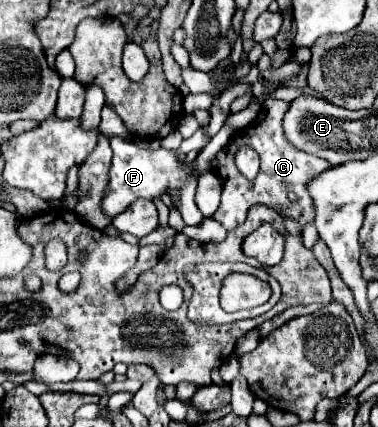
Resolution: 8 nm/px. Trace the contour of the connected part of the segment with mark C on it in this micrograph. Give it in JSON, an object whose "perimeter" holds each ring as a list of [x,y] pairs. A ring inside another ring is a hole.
{"perimeter":[[[267,99],[263,103],[259,115],[251,121],[251,125],[245,127],[239,137],[233,137],[211,161],[213,171],[223,179],[223,203],[219,205],[219,211],[213,215],[213,219],[219,221],[227,231],[241,225],[247,219],[247,211],[253,205],[267,205],[267,207],[275,209],[281,217],[295,219],[299,223],[299,229],[303,229],[307,223],[313,223],[313,219],[315,219],[315,205],[307,191],[307,183],[311,179],[315,179],[317,175],[321,175],[323,171],[331,169],[333,165],[321,157],[295,149],[295,145],[291,145],[287,141],[287,137],[283,133],[283,115],[287,113],[289,105],[291,105],[289,101]],[[243,145],[253,147],[261,157],[261,171],[259,171],[257,179],[253,179],[253,181],[247,181],[235,167],[235,153]],[[289,191],[293,191],[297,195],[295,201],[289,201],[289,197],[287,197]]]}

